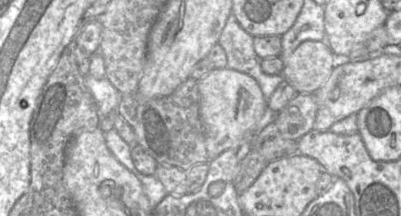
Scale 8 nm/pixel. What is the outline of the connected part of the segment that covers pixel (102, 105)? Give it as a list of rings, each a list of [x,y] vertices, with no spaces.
[[[85,59],[79,64],[79,71],[84,78],[84,84],[90,92],[101,118],[111,112],[117,112],[117,108],[122,99],[122,94],[105,77],[96,79],[89,75],[91,59]]]

